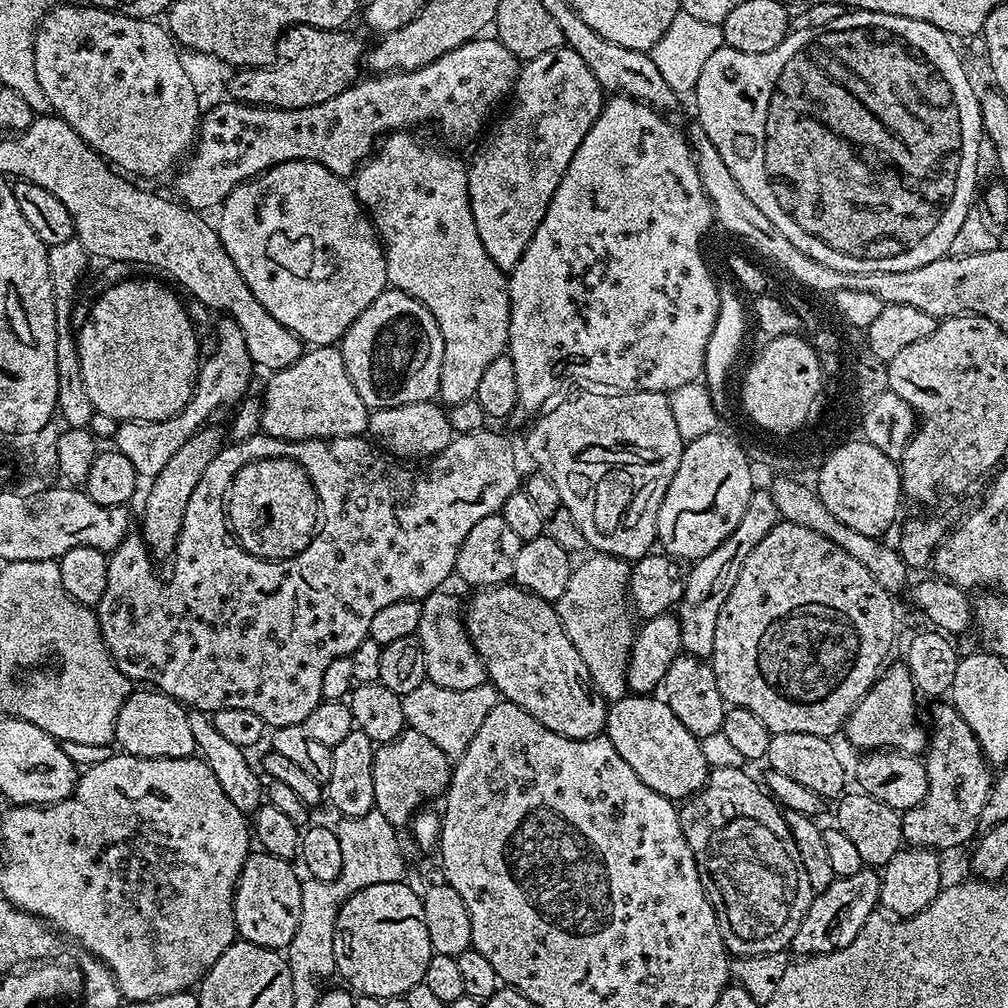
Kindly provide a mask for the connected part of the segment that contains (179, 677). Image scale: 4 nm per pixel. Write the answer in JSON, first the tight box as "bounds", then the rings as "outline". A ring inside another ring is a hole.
{"bounds":[94,430,522,728],"outline":[[[491,430],[466,434],[465,436],[453,435],[452,441],[438,455],[431,457],[425,463],[428,464],[425,468],[407,468],[404,465],[407,463],[385,458],[364,436],[332,436],[328,440],[279,440],[273,436],[257,434],[245,440],[232,440],[225,443],[224,451],[216,455],[214,462],[210,462],[210,466],[206,466],[206,474],[202,474],[198,486],[194,486],[194,494],[190,494],[190,502],[186,506],[188,518],[182,522],[182,530],[176,543],[177,549],[182,550],[190,547],[192,540],[211,538],[212,528],[208,524],[223,525],[226,520],[225,513],[223,511],[216,512],[212,503],[215,500],[227,501],[234,474],[238,474],[238,470],[242,470],[242,466],[266,458],[297,460],[308,471],[310,482],[318,494],[322,523],[319,525],[316,538],[306,546],[306,550],[297,552],[293,560],[265,560],[257,564],[253,563],[249,553],[244,550],[235,550],[236,552],[230,553],[225,560],[195,560],[192,556],[180,554],[171,561],[171,564],[173,563],[172,577],[169,578],[168,584],[163,584],[156,577],[155,570],[152,569],[154,561],[148,554],[147,546],[144,545],[143,535],[129,534],[120,541],[119,546],[112,549],[108,556],[106,590],[102,590],[102,598],[94,606],[94,611],[96,621],[100,624],[104,645],[112,655],[112,661],[116,663],[118,670],[122,670],[122,674],[127,676],[129,681],[141,680],[144,683],[141,685],[151,686],[153,689],[165,692],[170,698],[177,700],[179,704],[191,706],[197,712],[211,714],[218,710],[226,710],[230,706],[238,706],[238,710],[250,710],[254,714],[258,714],[258,718],[262,718],[265,725],[281,728],[282,726],[302,724],[306,718],[310,718],[310,710],[317,708],[322,699],[322,677],[326,671],[326,666],[330,666],[330,662],[334,662],[334,658],[351,656],[353,650],[362,641],[368,639],[370,618],[374,618],[374,614],[378,614],[378,610],[382,610],[382,606],[390,606],[390,602],[402,602],[403,600],[423,601],[425,596],[445,587],[444,579],[448,575],[450,577],[453,575],[456,555],[466,538],[466,534],[470,534],[474,522],[499,513],[506,498],[510,498],[510,494],[514,494],[521,487],[522,471],[520,472],[519,466],[516,465],[516,456],[512,453],[511,442],[506,437],[499,436],[498,433],[491,432]],[[244,575],[248,575],[256,583],[256,588],[244,584]]]}

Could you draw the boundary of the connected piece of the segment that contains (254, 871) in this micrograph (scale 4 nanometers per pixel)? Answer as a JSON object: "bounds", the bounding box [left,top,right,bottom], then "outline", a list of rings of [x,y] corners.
{"bounds":[234,850,302,950],"outline":[[[260,850],[249,855],[244,869],[240,871],[240,880],[236,884],[236,899],[234,907],[236,910],[236,930],[241,940],[248,940],[258,946],[273,948],[277,950],[287,949],[292,943],[294,934],[298,930],[298,922],[302,914],[302,883],[301,877],[296,877],[296,872],[289,861],[269,856],[267,852]]]}

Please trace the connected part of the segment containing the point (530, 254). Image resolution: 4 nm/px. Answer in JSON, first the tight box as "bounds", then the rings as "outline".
{"bounds":[506,94,719,413],"outline":[[[616,94],[605,99],[604,109],[598,114],[594,126],[590,126],[582,146],[578,146],[562,182],[558,182],[558,190],[554,190],[550,206],[538,230],[534,230],[534,238],[530,238],[518,266],[510,273],[508,297],[512,303],[512,313],[506,352],[514,362],[514,378],[518,378],[517,413],[539,413],[549,403],[547,400],[559,390],[560,380],[581,380],[584,386],[599,386],[616,392],[667,394],[678,386],[686,386],[686,382],[701,379],[707,342],[719,310],[716,278],[709,272],[705,254],[700,253],[700,239],[707,234],[708,227],[713,227],[714,217],[702,178],[698,178],[696,158],[692,155],[687,135],[679,132],[664,116],[667,115],[628,96]]]}

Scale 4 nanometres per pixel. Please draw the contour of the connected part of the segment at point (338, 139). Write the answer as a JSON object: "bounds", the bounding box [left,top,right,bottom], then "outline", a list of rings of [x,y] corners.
{"bounds":[175,38,518,210],"outline":[[[488,38],[466,42],[413,72],[372,74],[369,75],[369,80],[357,79],[351,88],[342,90],[342,94],[326,102],[318,102],[318,106],[286,110],[237,104],[235,100],[225,99],[224,104],[216,104],[209,112],[207,109],[203,113],[194,141],[196,156],[189,155],[175,173],[175,195],[193,210],[216,210],[239,184],[256,179],[275,164],[285,164],[291,160],[318,162],[335,176],[348,178],[373,155],[381,138],[393,132],[415,129],[415,124],[436,124],[437,130],[452,144],[464,144],[467,140],[474,139],[479,134],[480,127],[487,122],[488,115],[495,110],[496,103],[513,91],[518,75],[516,56],[510,54],[510,50],[506,50],[506,46],[502,46],[499,40],[484,39]]]}

